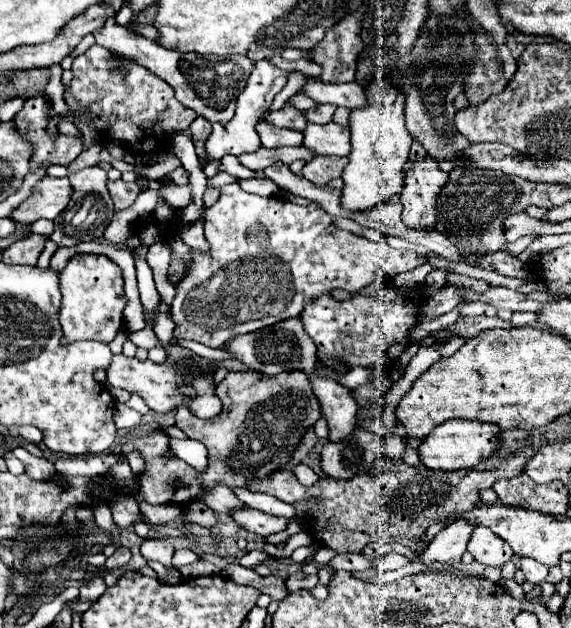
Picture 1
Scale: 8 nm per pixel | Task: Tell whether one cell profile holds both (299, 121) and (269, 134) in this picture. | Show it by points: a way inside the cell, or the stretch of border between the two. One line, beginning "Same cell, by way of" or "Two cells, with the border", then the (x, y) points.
Two cells, with the border (266, 118), (266, 120), (268, 120), (269, 123), (277, 124), (279, 127), (295, 128), (297, 131), (303, 132)

